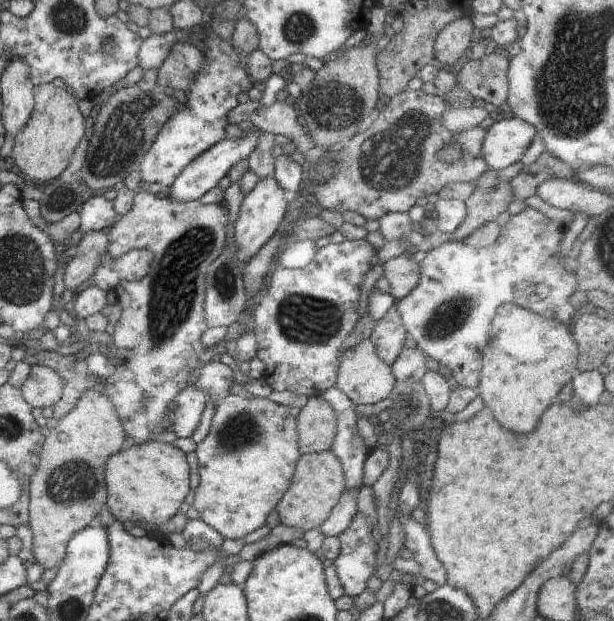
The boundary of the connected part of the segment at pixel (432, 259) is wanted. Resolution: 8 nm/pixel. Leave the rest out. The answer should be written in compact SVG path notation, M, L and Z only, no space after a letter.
M527 207L520 214L510 216L508 222L501 226L498 239L491 246L476 249L461 241L449 240L434 249L430 248L419 263L420 279L417 286L396 301L399 316L408 334L415 339L416 347L425 356L447 366L459 387L477 389L492 320L503 302L515 302L543 318L570 326L578 312L567 300L578 290L578 284L576 273L567 271L565 260L557 261L563 238L564 230L555 222L540 211Z

